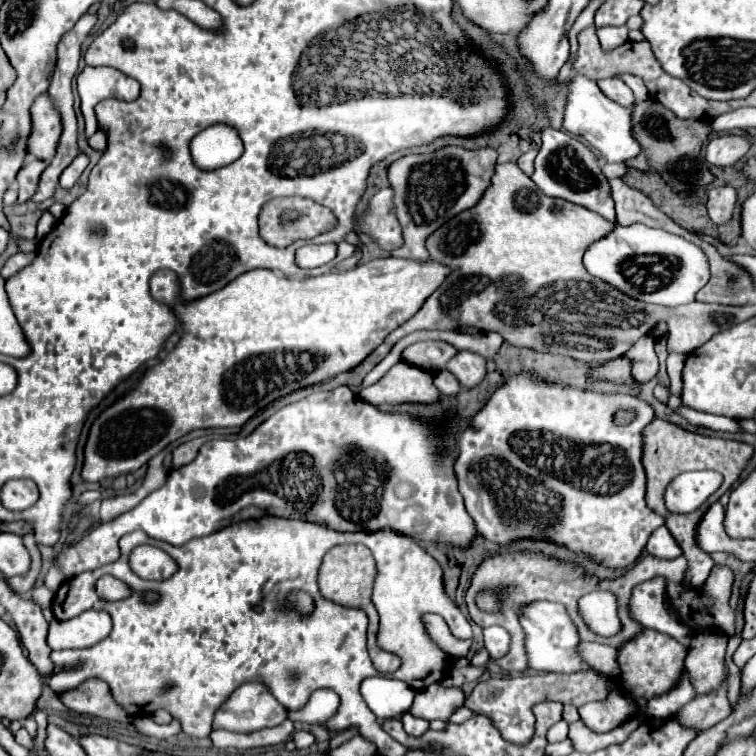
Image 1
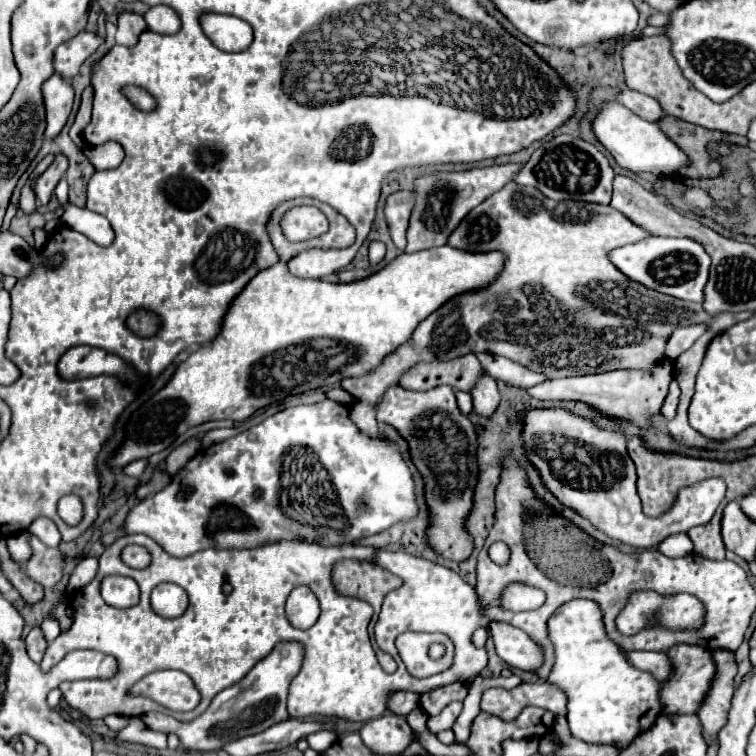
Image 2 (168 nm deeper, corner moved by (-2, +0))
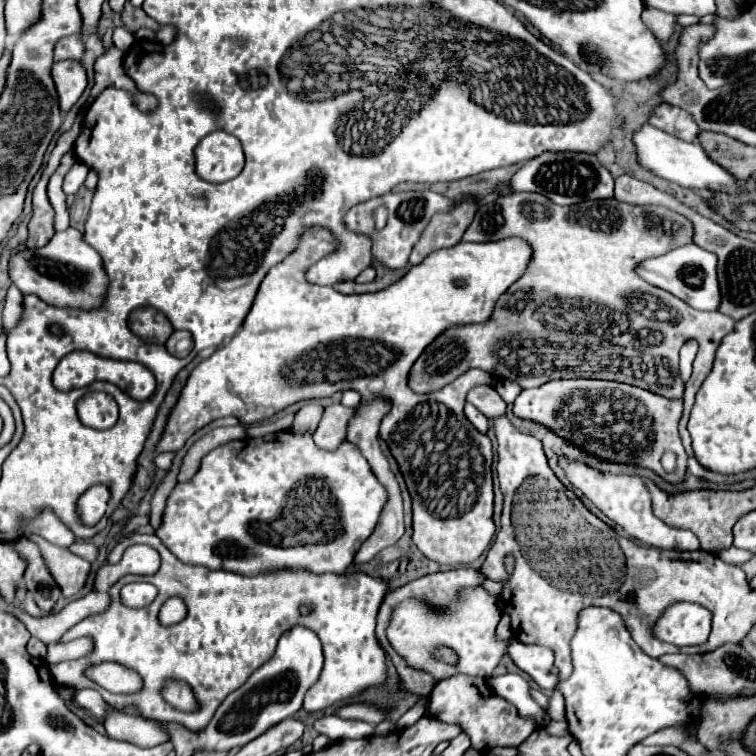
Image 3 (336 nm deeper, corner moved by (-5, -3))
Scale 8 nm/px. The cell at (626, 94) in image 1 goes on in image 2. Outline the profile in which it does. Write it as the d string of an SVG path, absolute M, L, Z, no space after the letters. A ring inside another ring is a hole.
M626 86L622 88L618 100L620 100L626 108L630 108L634 114L642 116L642 118L648 120L648 122L660 122L660 120L666 116L666 112L664 112L664 108L660 106L658 100L654 100L654 98L650 98L650 96L646 96L646 94L640 94L640 92L632 92L632 90L626 88Z

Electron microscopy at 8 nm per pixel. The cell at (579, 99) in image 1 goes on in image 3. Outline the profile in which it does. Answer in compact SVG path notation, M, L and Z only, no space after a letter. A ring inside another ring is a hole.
M643 123L639 129L635 129L631 137L635 151L637 151L637 161L643 169L651 171L653 175L677 183L681 187L697 187L697 189L715 189L715 191L727 191L727 193L737 193L737 179L729 175L723 167L713 163L707 153L697 145L697 143L687 143L681 141L673 135L667 135L665 131L659 131L657 127Z

